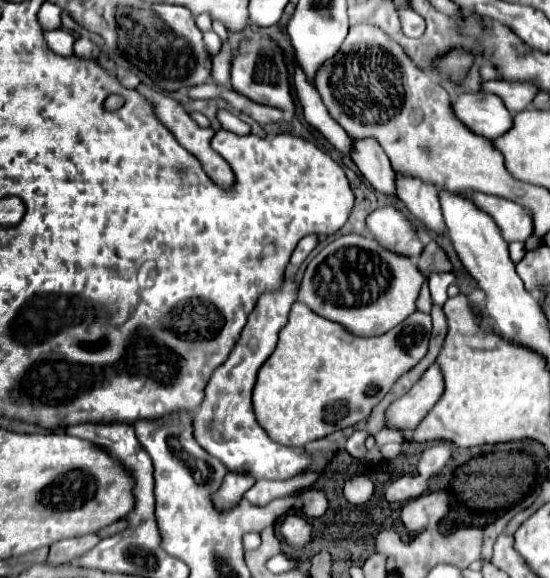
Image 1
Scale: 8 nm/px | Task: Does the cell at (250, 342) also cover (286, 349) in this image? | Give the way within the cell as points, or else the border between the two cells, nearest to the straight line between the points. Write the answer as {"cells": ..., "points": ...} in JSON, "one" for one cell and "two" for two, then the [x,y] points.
{"cells":"two","points":[[298,301],[293,304],[289,314],[289,321],[279,334],[279,341],[275,351],[267,358],[267,361],[259,370],[252,398]]}

